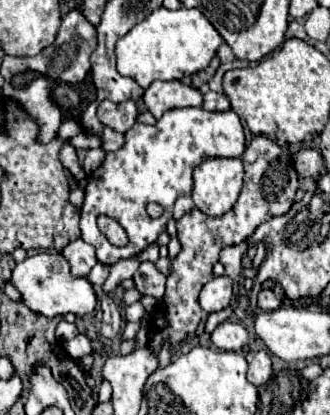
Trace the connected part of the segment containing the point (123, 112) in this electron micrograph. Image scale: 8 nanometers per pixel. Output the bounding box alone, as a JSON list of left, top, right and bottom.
[97,100,139,134]

